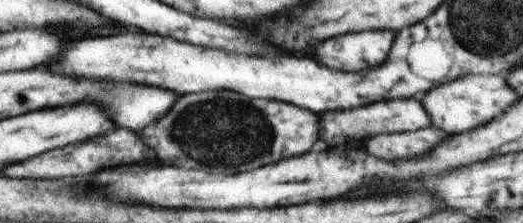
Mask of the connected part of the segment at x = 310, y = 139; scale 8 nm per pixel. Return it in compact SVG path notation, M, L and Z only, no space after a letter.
M208 91L178 97L170 113L144 127L138 135L166 165L232 175L242 173L244 163L250 171L310 151L318 141L318 117L282 101L248 99L230 91Z

